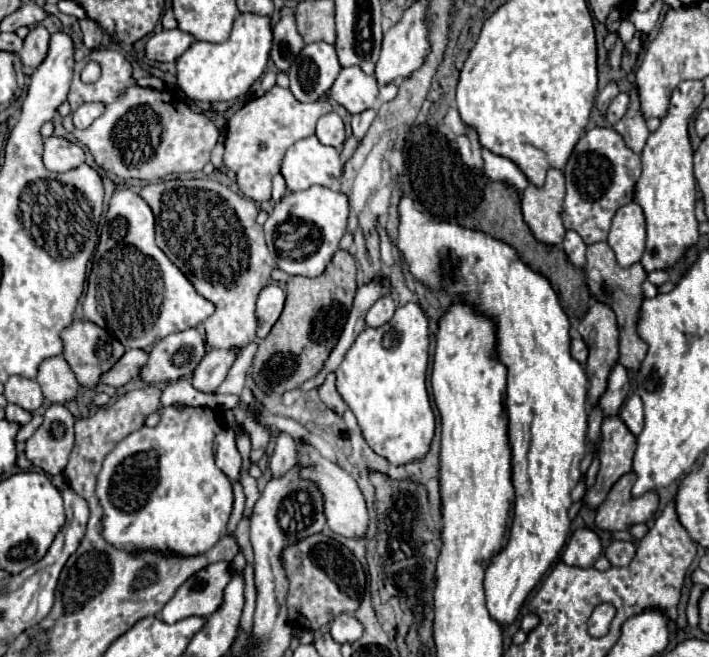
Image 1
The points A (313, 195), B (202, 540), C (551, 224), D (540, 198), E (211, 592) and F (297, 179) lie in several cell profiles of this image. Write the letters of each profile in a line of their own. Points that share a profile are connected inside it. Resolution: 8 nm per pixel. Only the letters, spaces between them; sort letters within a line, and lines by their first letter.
A
B
C D
E
F

